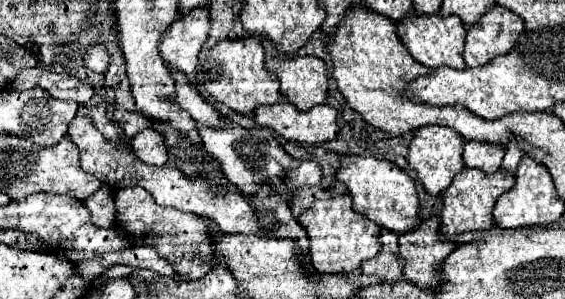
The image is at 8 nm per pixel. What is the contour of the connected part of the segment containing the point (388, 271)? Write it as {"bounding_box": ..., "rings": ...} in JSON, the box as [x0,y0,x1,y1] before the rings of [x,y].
{"bounding_box":[360,229,404,281],"rings":[[[382,229],[380,243],[382,243],[382,251],[376,257],[362,263],[360,267],[362,273],[378,275],[386,281],[400,281],[404,259],[398,255],[398,233],[390,229]]]}

